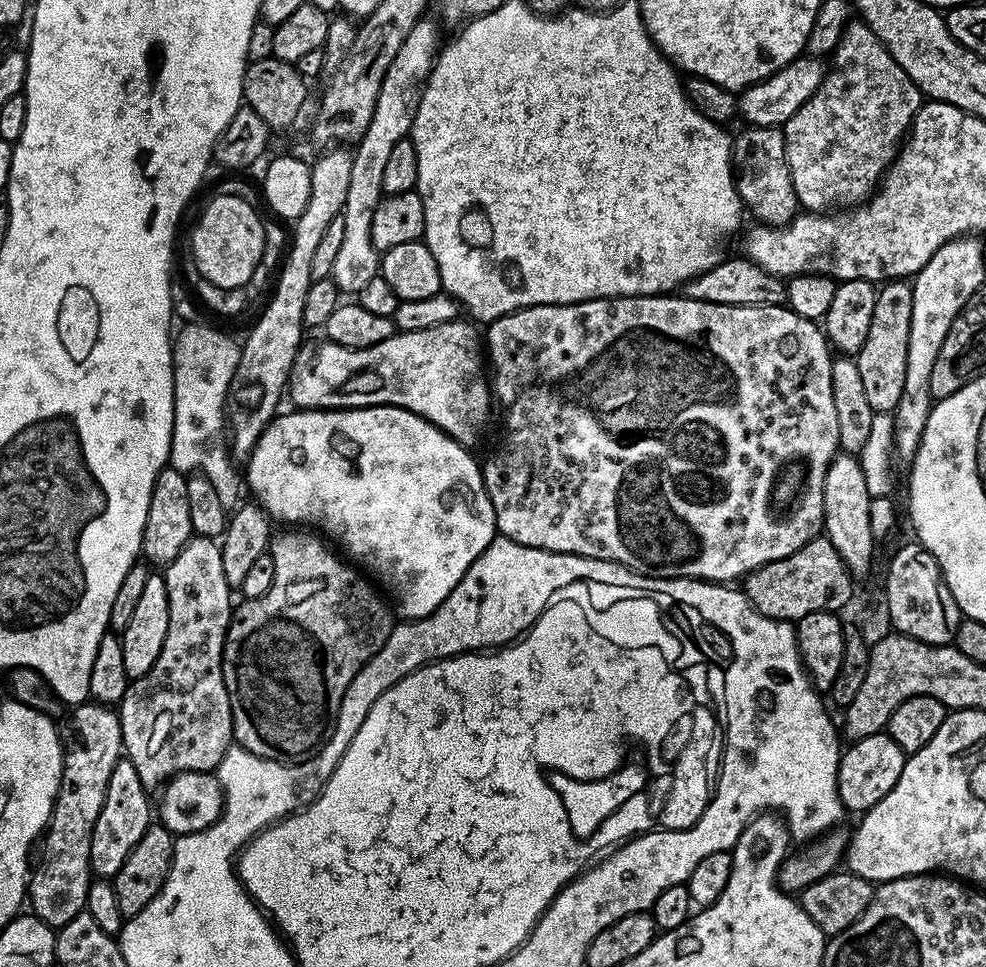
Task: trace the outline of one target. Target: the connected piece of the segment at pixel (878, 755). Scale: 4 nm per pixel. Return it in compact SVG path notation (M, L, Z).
M887 731L870 734L861 740L851 741L840 753L838 766L838 794L849 813L869 812L875 804L882 802L901 777L907 760L905 753Z

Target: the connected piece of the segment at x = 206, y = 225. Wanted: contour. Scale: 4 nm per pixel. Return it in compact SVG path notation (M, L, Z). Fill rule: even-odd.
M216 196L204 208L196 229L192 232L192 260L196 263L195 271L208 279L215 288L243 289L252 280L252 275L260 268L260 259L264 253L264 226L256 208L240 196Z

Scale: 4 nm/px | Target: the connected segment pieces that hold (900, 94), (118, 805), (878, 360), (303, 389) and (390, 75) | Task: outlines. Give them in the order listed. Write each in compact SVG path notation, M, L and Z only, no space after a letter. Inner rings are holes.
M856 18L848 25L840 45L831 53L836 72L829 71L822 86L782 126L784 153L796 199L801 209L821 214L829 211L828 204L840 200L848 192L849 205L861 203L863 196L871 197L894 159L894 150L901 147L912 119L922 103L922 93L890 54L890 50L863 19Z
M122 758L110 774L104 805L90 838L90 862L97 877L115 878L118 870L122 870L130 850L134 850L134 846L147 830L150 823L147 795L149 793L138 778L138 770L134 770L128 759Z
M907 279L889 280L876 293L874 318L870 318L870 334L862 342L862 350L855 353L858 374L862 374L862 386L872 411L895 413L898 398L902 398L902 385L906 383L906 346L910 342L910 310L912 309L912 286Z
M464 318L444 319L430 330L396 332L369 348L347 348L327 338L305 339L294 358L292 372L288 375L287 399L292 399L297 409L374 408L378 404L404 408L430 421L436 428L441 428L458 443L472 446L483 434L494 405L494 393L486 372L484 376L486 356L482 351L482 336L476 333L475 327L475 323Z
M421 18L414 26L414 30L406 34L406 42L398 46L398 54L394 54L394 62L390 62L390 70L386 70L386 78L382 78L382 90L378 90L374 118L370 118L366 134L354 148L350 190L346 193L342 213L344 217L342 246L338 249L338 258L334 258L330 277L344 294L348 292L359 294L362 286L366 286L366 282L370 282L370 278L374 278L380 270L381 253L370 238L370 226L374 210L380 204L384 192L382 174L386 171L386 162L390 158L391 151L394 150L395 143L411 133L412 126L416 123L424 86L428 82L433 64L436 63L438 45L441 43L440 32L436 29L437 21L428 19Z

